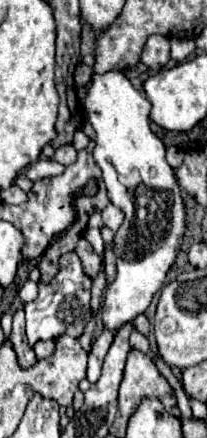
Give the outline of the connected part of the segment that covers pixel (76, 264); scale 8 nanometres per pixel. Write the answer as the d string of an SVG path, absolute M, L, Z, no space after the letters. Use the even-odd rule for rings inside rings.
M75 252L61 256L59 272L53 280L43 282L39 280L39 296L33 302L25 304L25 318L27 318L27 340L33 346L37 340L57 340L61 334L71 334L79 338L89 316L91 300L91 278L85 276L81 268L81 260Z

